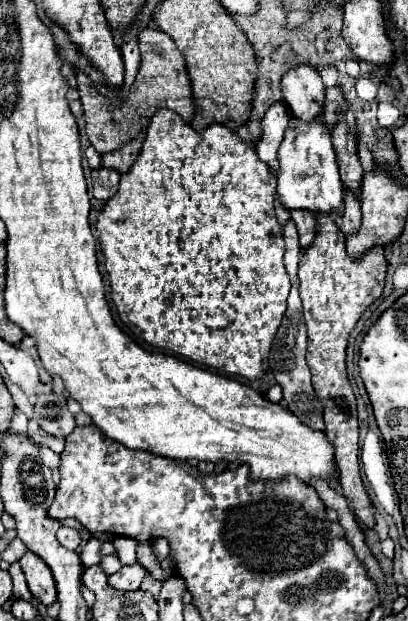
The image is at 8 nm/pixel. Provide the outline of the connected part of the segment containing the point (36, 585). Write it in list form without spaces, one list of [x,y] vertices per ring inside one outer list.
[[[28,551],[20,559],[20,567],[26,575],[28,589],[34,595],[34,599],[44,605],[52,605],[56,601],[56,583],[52,581],[52,571],[44,565],[44,561],[40,561],[36,553]]]

